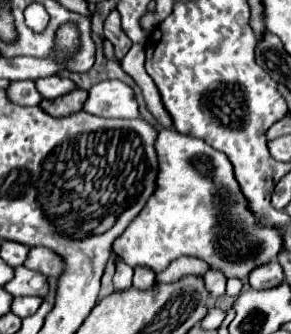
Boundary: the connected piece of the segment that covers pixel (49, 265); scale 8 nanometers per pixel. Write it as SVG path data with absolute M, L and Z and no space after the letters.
M43 246L31 248L23 266L29 270L35 270L35 272L41 272L45 276L53 276L53 278L59 278L65 270L63 258L57 252L53 252L51 248L43 248Z

